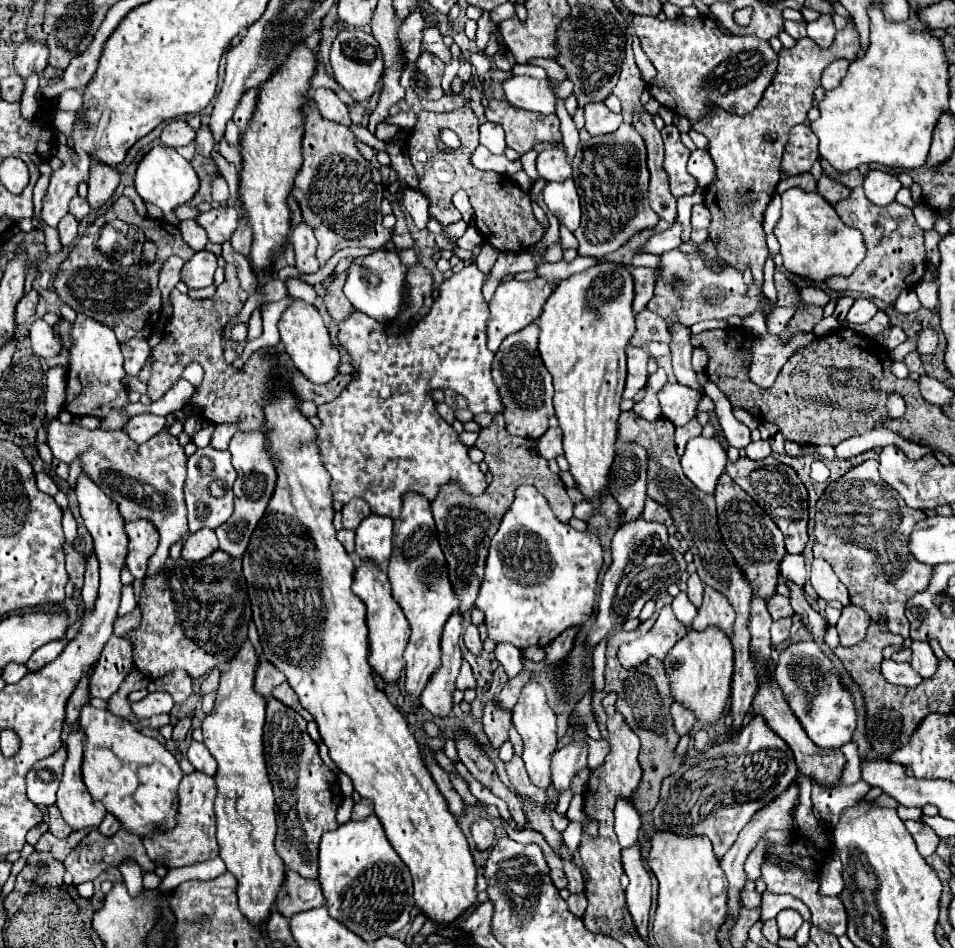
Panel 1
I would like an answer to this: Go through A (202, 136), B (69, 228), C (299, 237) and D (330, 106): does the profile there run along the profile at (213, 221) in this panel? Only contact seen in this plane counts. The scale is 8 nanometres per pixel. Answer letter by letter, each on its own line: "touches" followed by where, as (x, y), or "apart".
A: apart
B: apart
C: apart
D: apart

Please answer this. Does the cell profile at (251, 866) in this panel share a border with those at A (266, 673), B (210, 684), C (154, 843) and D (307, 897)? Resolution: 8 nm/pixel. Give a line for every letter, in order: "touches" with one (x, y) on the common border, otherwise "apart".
A: touches (254, 681)
B: touches (219, 680)
C: touches (215, 815)
D: touches (279, 888)

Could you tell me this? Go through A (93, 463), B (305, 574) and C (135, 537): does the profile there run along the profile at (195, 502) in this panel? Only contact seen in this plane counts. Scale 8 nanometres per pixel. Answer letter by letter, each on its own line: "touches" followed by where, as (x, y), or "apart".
A: touches (184, 497)
B: apart
C: apart

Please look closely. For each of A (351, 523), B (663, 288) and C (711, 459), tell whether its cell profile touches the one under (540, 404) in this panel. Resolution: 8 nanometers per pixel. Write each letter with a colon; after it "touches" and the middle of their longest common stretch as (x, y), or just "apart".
A: apart
B: apart
C: apart

